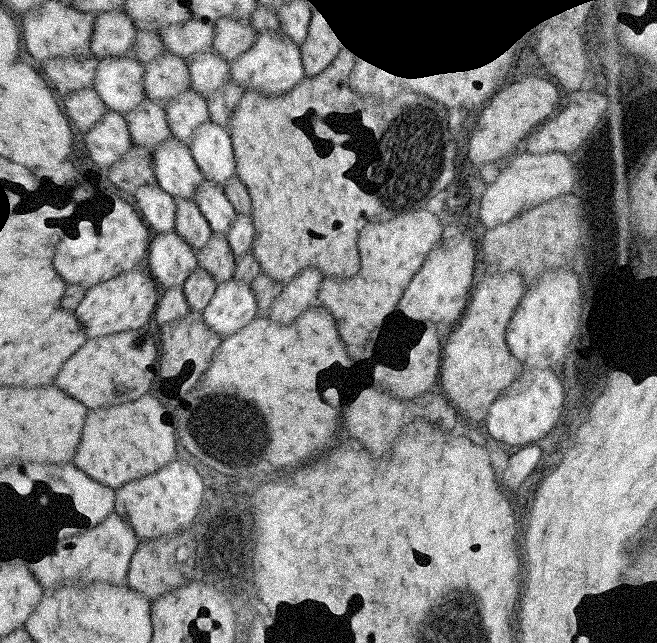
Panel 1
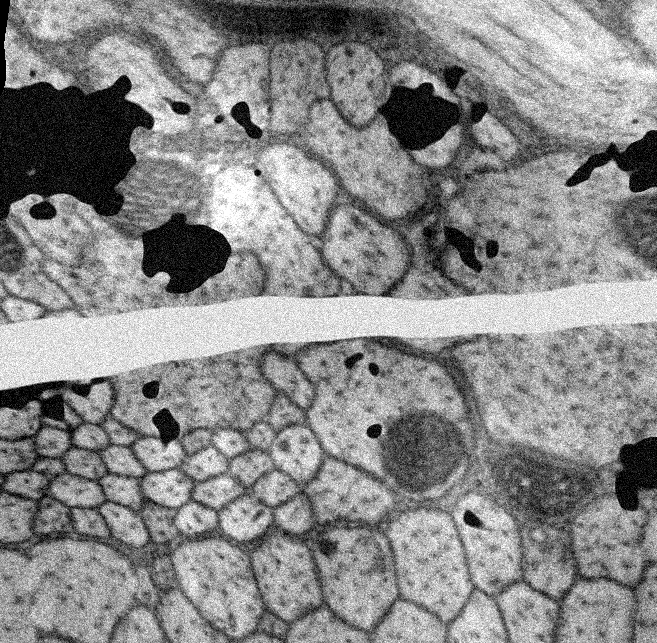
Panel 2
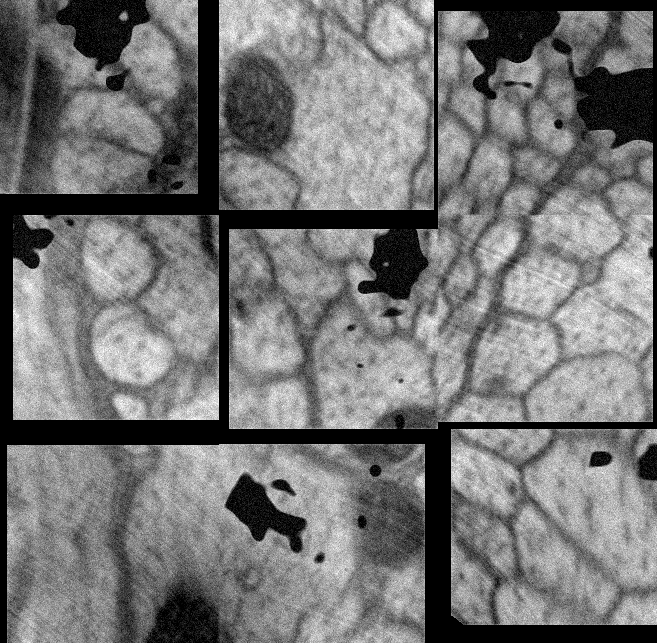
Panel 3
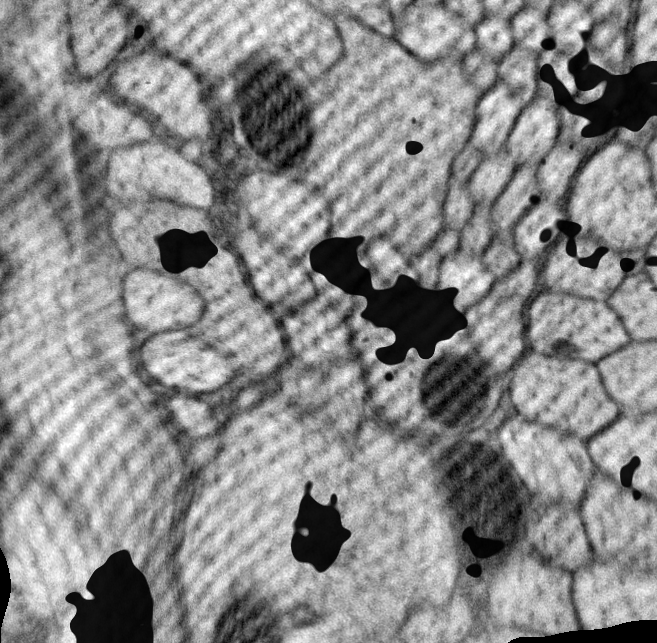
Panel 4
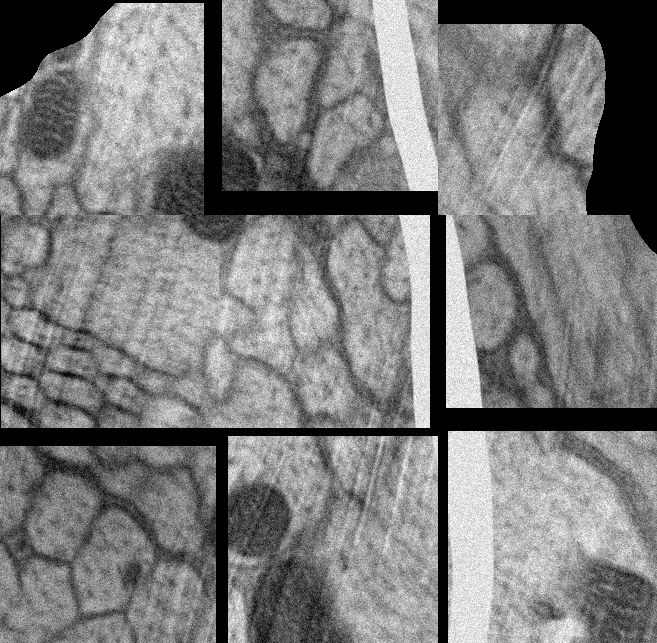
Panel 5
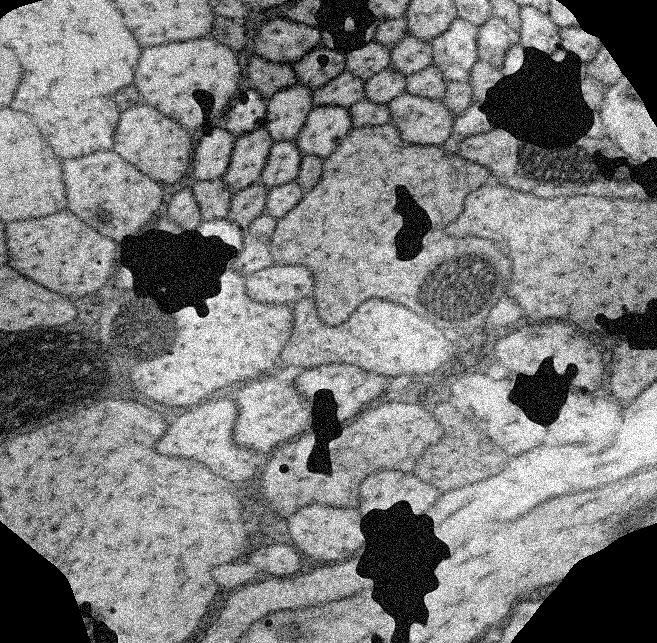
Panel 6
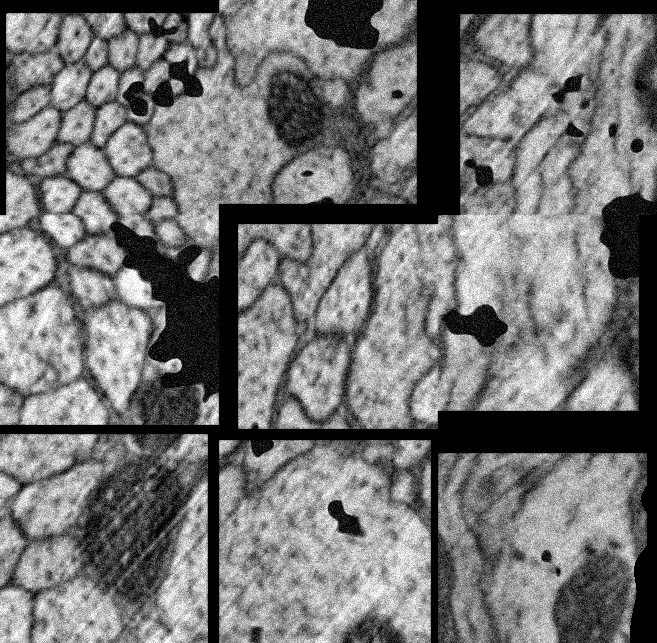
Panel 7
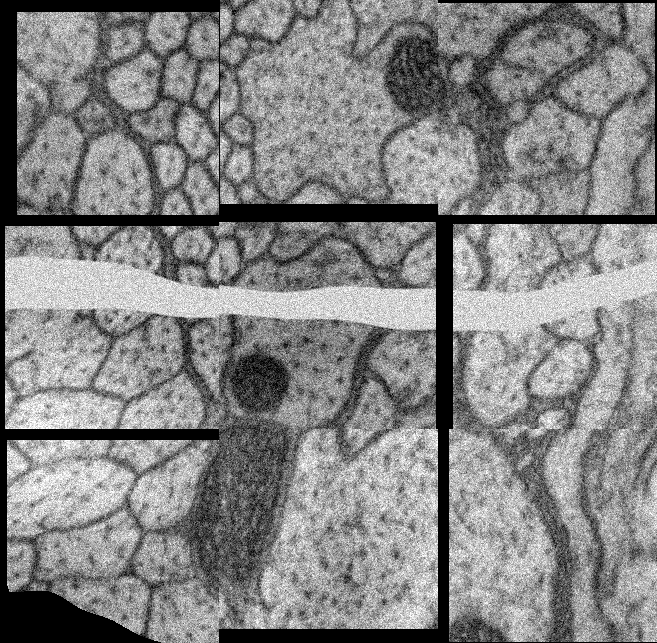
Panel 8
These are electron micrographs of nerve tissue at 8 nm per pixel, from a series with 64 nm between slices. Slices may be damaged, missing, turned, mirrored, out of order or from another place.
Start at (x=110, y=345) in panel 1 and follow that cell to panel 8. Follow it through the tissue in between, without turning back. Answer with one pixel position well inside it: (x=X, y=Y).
(x=136, y=363)

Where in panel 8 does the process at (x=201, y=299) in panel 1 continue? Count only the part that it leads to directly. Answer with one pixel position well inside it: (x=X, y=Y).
(x=196, y=246)

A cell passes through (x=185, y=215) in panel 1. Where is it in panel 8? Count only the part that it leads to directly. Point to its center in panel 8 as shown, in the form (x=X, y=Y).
(x=205, y=202)

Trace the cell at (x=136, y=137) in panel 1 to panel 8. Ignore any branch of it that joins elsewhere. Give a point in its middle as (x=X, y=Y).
(x=180, y=71)

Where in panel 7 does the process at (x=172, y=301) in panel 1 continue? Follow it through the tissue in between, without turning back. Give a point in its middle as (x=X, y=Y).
(x=89, y=288)

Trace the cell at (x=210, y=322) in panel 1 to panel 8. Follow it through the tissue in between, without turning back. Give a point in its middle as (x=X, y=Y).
(x=221, y=261)

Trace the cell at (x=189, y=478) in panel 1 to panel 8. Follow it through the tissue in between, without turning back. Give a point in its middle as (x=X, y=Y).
(x=160, y=499)

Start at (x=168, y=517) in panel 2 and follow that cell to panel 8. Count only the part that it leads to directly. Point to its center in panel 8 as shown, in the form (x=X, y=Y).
(x=158, y=126)

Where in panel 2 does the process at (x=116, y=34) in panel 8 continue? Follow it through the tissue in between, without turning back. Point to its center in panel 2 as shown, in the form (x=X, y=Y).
(x=89, y=522)

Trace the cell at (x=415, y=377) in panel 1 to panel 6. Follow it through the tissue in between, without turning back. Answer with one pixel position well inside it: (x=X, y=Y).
(x=269, y=412)

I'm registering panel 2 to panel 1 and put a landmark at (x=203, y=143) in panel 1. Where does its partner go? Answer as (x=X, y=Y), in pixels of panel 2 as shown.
(x=143, y=458)

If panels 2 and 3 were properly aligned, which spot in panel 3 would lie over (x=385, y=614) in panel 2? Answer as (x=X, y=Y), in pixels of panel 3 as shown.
(x=542, y=374)

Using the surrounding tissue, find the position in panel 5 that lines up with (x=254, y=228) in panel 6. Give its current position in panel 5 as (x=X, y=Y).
(x=162, y=391)

